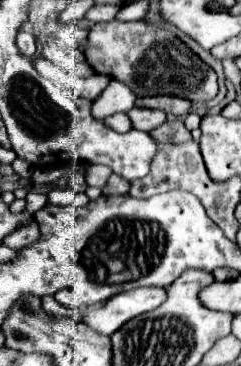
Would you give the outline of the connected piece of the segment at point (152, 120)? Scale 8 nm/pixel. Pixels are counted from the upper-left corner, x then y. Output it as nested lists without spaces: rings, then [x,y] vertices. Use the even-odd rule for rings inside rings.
[[[131,108],[129,110],[129,120],[133,124],[135,130],[143,130],[143,132],[151,132],[153,128],[161,126],[165,122],[165,112],[161,110],[151,110],[151,108]]]

